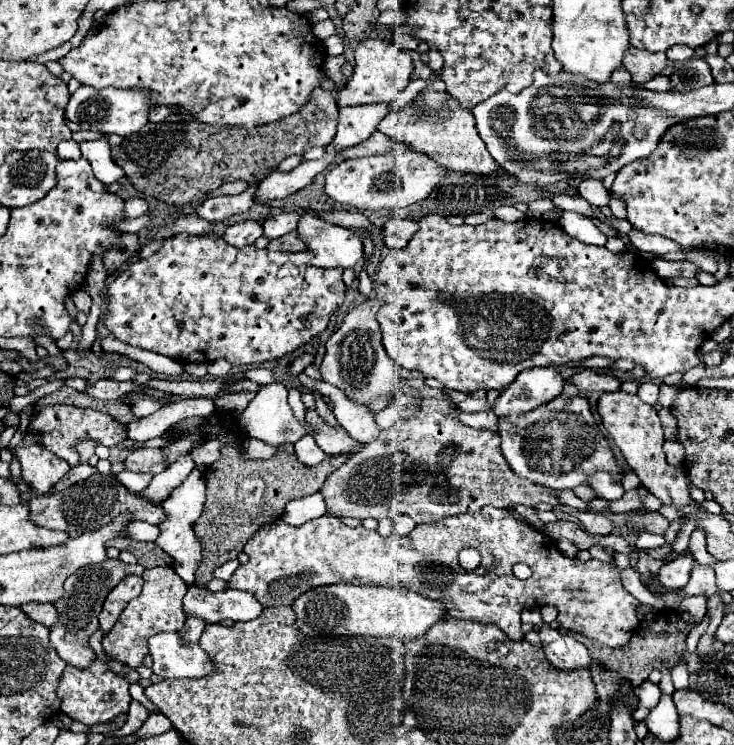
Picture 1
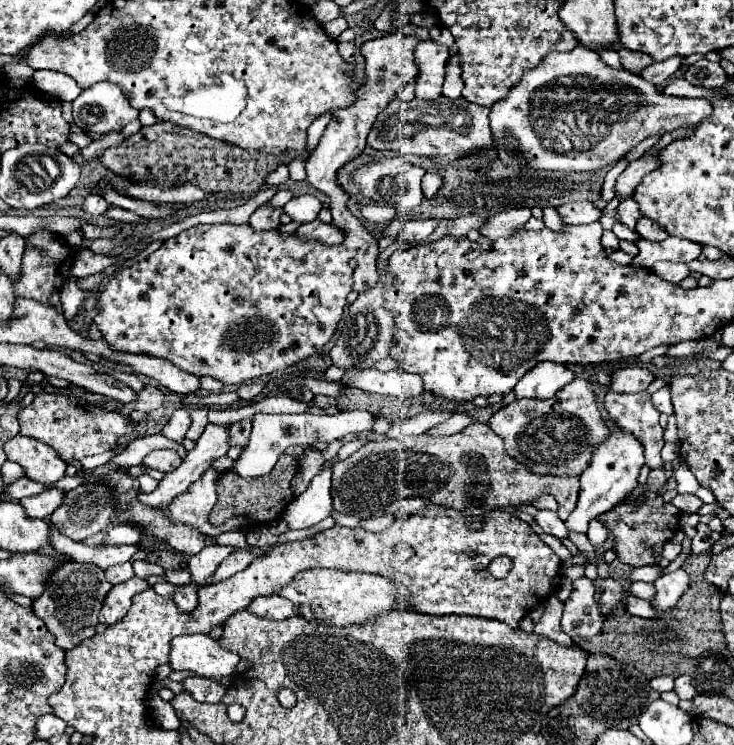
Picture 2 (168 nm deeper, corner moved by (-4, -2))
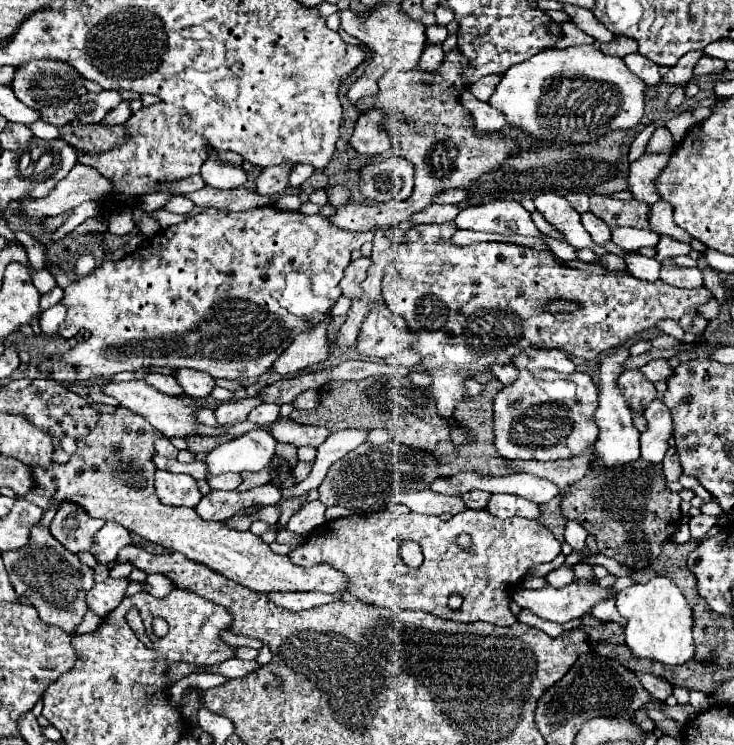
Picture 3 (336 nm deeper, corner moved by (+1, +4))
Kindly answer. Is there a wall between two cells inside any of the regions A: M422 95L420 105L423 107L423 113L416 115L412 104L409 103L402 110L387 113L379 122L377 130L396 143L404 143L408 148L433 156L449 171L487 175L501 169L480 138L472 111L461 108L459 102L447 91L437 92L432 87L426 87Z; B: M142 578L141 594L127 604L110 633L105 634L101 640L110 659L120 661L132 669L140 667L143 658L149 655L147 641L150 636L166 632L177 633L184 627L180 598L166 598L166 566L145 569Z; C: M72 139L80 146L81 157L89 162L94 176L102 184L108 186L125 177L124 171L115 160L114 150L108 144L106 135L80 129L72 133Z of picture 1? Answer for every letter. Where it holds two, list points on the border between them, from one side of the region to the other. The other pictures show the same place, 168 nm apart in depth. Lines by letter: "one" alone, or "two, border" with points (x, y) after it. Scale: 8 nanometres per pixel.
A: one
B: one
C: two, border (105, 137), (102, 136), (90, 141), (85, 140), (78, 144)

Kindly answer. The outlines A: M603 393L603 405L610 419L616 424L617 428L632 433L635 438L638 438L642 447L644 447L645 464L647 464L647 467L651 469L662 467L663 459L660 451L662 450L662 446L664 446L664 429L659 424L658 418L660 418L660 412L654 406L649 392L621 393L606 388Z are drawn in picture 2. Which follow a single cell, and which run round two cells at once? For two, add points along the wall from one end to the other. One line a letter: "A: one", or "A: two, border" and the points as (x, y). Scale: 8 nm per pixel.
A: one

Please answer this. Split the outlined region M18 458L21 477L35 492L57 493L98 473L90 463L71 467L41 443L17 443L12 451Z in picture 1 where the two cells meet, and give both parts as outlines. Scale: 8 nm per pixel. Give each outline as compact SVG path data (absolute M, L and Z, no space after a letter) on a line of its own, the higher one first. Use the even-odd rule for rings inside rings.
M17 443L12 451L18 458L21 477L35 492L51 492L55 484L70 471L66 460L50 452L41 443Z
M90 463L71 467L70 471L66 473L66 476L61 478L61 481L55 484L51 493L61 492L61 490L65 490L65 488L69 488L73 484L85 481L96 473L98 473L96 466L90 466Z

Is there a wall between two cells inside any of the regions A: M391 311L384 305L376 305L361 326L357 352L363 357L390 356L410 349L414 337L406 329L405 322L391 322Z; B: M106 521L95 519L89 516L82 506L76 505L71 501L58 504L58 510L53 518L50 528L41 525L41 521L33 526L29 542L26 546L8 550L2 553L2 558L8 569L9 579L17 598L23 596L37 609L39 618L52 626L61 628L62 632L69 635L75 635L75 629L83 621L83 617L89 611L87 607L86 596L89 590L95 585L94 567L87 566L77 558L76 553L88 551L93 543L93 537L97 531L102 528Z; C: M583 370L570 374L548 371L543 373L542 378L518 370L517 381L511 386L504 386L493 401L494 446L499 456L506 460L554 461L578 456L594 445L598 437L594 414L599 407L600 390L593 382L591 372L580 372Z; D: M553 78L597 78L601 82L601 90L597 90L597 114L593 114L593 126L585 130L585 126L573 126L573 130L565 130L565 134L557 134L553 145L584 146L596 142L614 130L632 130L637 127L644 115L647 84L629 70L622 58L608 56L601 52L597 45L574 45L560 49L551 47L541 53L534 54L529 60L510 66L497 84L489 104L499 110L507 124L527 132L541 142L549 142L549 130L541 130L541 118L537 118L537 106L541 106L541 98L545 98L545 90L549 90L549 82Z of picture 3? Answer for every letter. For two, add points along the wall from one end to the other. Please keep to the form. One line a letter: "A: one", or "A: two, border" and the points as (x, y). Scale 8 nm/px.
A: one
B: two, border (50, 528), (50, 533), (66, 549), (75, 553)
C: one
D: one

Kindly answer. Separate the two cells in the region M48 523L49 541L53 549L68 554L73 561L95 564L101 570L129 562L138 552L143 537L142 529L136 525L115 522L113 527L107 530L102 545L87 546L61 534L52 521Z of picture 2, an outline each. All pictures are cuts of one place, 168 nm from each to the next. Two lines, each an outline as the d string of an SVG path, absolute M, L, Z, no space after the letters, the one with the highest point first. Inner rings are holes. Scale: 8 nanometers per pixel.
M52 521L48 523L49 541L53 549L68 554L73 561L95 564L101 570L122 564L122 562L129 562L139 549L139 545L125 544L87 546L61 534Z
M117 523L107 530L103 545L139 545L143 537L142 529L132 523Z

